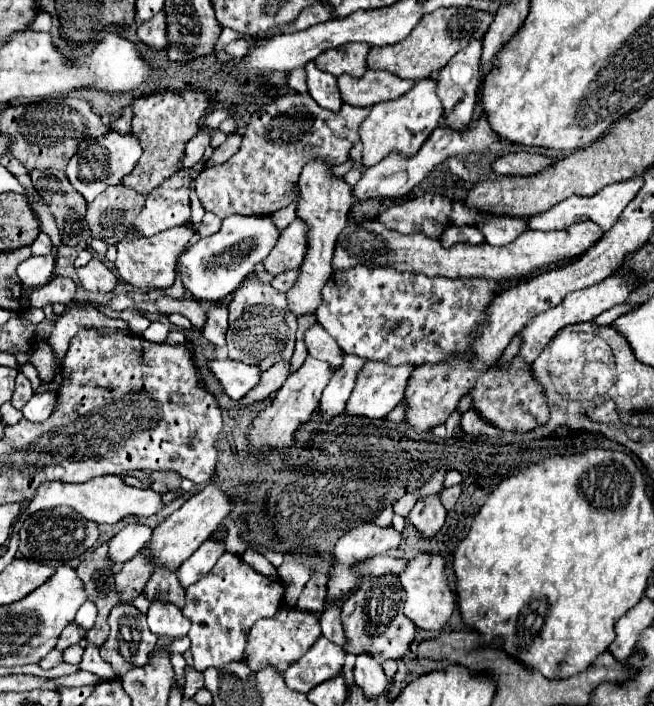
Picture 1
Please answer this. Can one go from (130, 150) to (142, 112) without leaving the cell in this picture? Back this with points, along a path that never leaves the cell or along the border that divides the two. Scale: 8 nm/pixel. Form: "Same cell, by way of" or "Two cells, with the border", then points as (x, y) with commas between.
Two cells, with the border (122, 183), (123, 178), (135, 169), (142, 154), (139, 140), (131, 136), (130, 133)

